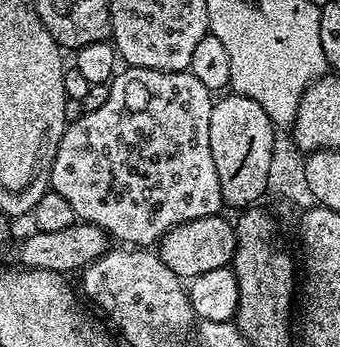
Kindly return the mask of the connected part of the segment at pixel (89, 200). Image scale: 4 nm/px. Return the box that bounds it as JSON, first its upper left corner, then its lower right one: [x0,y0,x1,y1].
[50,67,225,249]

